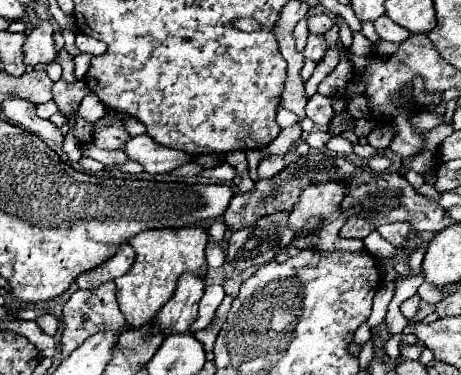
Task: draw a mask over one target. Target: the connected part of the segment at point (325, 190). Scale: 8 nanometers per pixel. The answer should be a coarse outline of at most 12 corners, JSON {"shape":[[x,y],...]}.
{"shape":[[343,183],[307,187],[289,215],[301,235],[309,219],[335,217]]}

